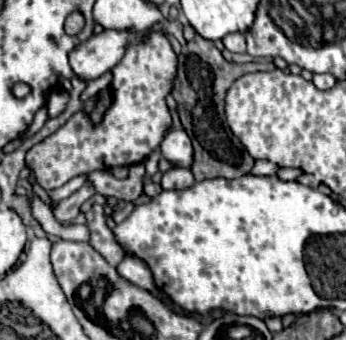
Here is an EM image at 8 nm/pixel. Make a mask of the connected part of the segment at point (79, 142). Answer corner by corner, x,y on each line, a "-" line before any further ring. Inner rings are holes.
148,32
140,42
130,42
122,60
112,68
112,84
110,84
112,104
104,112
102,122
92,124
92,120
86,112
76,112
54,134
50,134
48,138
44,138
36,146
32,146
32,150
28,150
26,166
34,172
38,184
44,190
52,190
80,174
90,174
94,170
104,170
104,168
114,168
114,166
132,166
132,164
144,162
160,146
162,138
166,136
168,128
172,126
172,116
166,106
166,96
172,92
174,78
176,78
176,66
178,66
178,56
174,54
166,34

